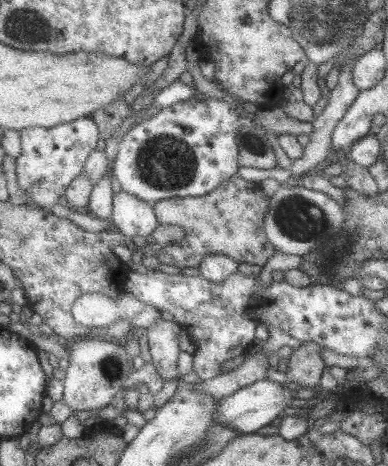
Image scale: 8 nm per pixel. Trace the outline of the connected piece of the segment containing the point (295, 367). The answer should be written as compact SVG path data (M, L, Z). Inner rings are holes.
M303 342L293 350L288 367L286 368L287 382L296 390L312 388L322 380L325 362L323 362L323 348L315 342Z

